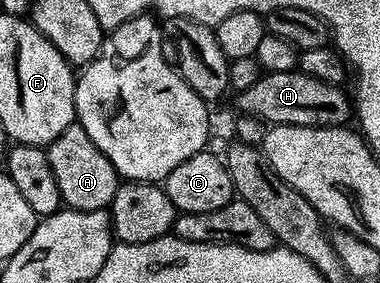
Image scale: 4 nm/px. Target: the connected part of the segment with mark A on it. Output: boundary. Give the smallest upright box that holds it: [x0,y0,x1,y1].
[47,122,122,212]

